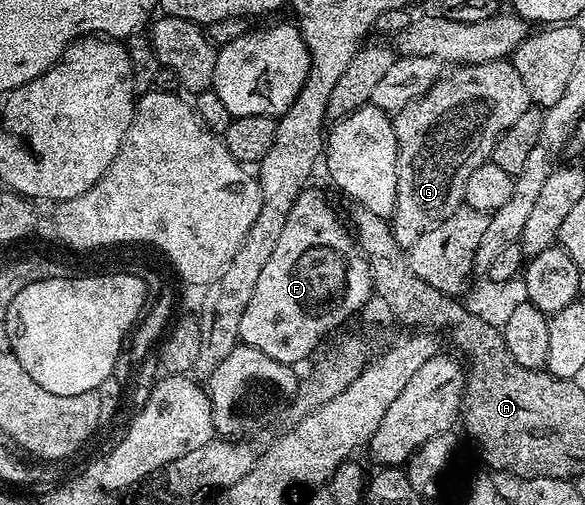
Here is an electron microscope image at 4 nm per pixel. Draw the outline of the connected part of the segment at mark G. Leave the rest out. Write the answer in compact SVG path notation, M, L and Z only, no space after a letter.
M510 60L498 62L476 62L463 64L452 69L448 78L440 77L424 92L394 115L395 135L399 149L397 164L397 204L393 218L396 237L404 247L411 247L427 230L432 230L438 222L464 205L463 193L465 180L469 180L473 168L488 161L493 144L511 124L511 119L521 116L532 105L529 92L525 92L525 83L517 76Z

